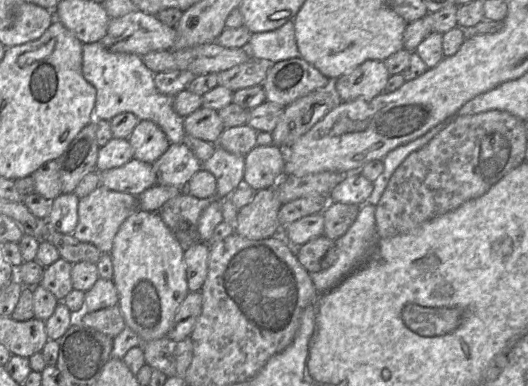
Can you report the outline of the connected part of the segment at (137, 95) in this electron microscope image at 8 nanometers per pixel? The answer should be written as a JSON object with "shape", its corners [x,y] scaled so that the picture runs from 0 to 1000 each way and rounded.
{"shape":[[[191,109],[155,117],[155,192],[182,231],[178,311],[208,313],[235,290],[252,293],[263,311],[295,319],[314,347],[322,370],[343,373],[350,352],[348,306],[328,280],[330,249],[299,236],[290,189],[267,145],[250,137],[212,135]]]}

